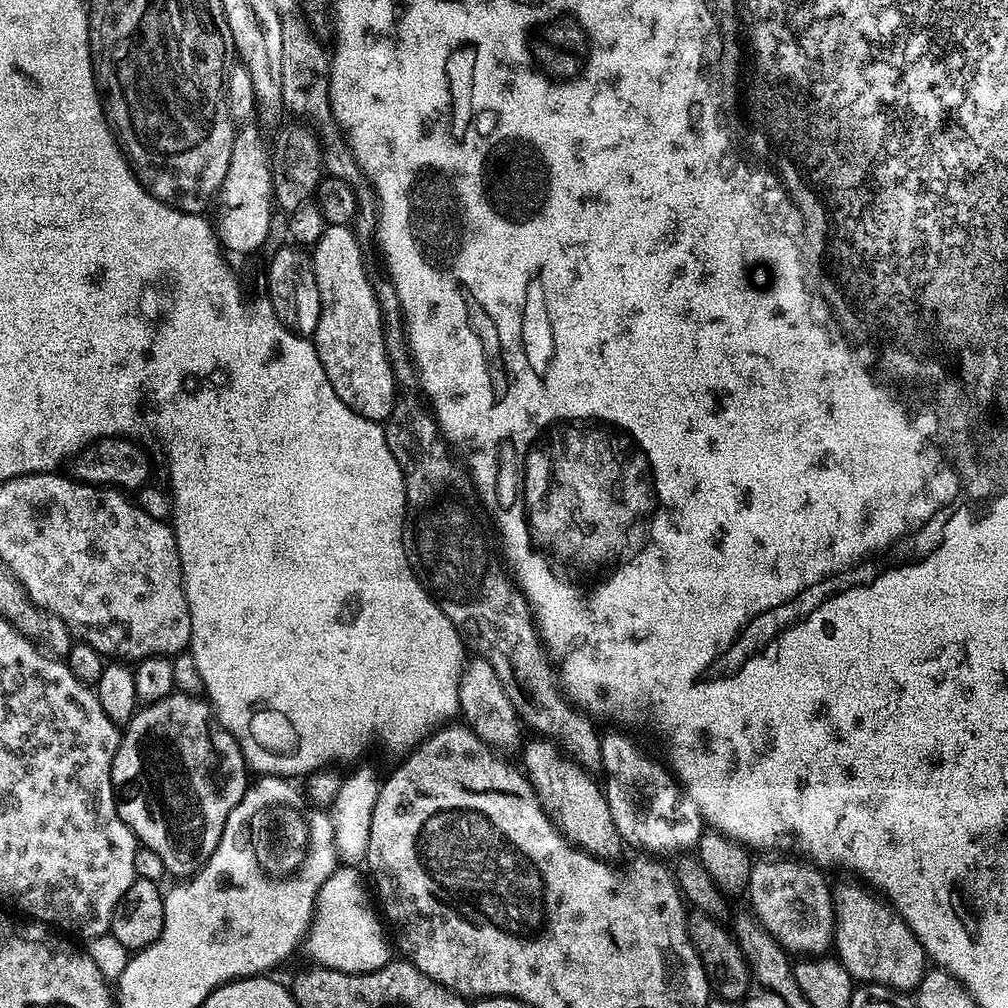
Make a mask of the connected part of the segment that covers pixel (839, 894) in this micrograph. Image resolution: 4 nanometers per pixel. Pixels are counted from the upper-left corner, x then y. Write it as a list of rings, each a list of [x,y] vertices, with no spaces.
[[[852,883],[856,884],[832,888],[832,909],[836,919],[834,952],[840,964],[846,966],[853,981],[860,984],[881,984],[900,992],[914,990],[926,971],[924,948],[891,904],[873,894],[863,883]]]

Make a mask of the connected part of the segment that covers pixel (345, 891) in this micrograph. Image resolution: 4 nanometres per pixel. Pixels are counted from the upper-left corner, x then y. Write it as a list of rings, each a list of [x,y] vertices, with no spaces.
[[[338,866],[332,871],[330,878],[322,882],[322,890],[318,890],[316,895],[312,925],[308,927],[306,948],[308,944],[311,963],[321,968],[330,968],[333,972],[373,972],[390,963],[390,936],[386,931],[385,921],[374,903],[369,885],[366,880],[364,885],[356,868],[359,867]]]

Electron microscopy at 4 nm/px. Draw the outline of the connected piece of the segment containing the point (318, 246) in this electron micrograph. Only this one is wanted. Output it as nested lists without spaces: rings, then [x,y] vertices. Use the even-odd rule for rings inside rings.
[[[329,224],[325,227],[322,238],[311,249],[314,278],[318,282],[318,298],[320,313],[318,326],[310,337],[316,346],[318,362],[322,362],[322,370],[326,370],[326,378],[330,378],[330,386],[334,386],[334,394],[350,406],[362,418],[377,422],[387,421],[388,415],[396,405],[398,389],[396,375],[392,372],[392,361],[386,354],[382,314],[376,301],[374,290],[370,286],[370,278],[362,262],[362,250],[358,250],[358,242],[354,238],[351,227],[347,224]]]

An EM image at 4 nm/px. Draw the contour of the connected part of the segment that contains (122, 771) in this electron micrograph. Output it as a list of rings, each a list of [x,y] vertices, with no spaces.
[[[173,691],[172,695],[162,698],[158,702],[143,705],[134,714],[131,722],[123,725],[120,745],[114,754],[114,762],[112,763],[112,793],[116,796],[116,809],[122,818],[122,822],[126,822],[126,826],[130,826],[130,830],[136,835],[137,841],[143,847],[154,850],[154,854],[158,854],[158,858],[162,858],[164,871],[169,877],[191,878],[200,871],[200,868],[210,858],[210,854],[214,854],[214,850],[222,838],[226,818],[230,818],[230,810],[234,810],[234,806],[238,806],[238,802],[242,802],[242,794],[248,788],[249,783],[250,769],[248,763],[244,761],[240,743],[220,724],[213,705],[209,704],[207,699],[200,696],[187,696],[184,692]]]

